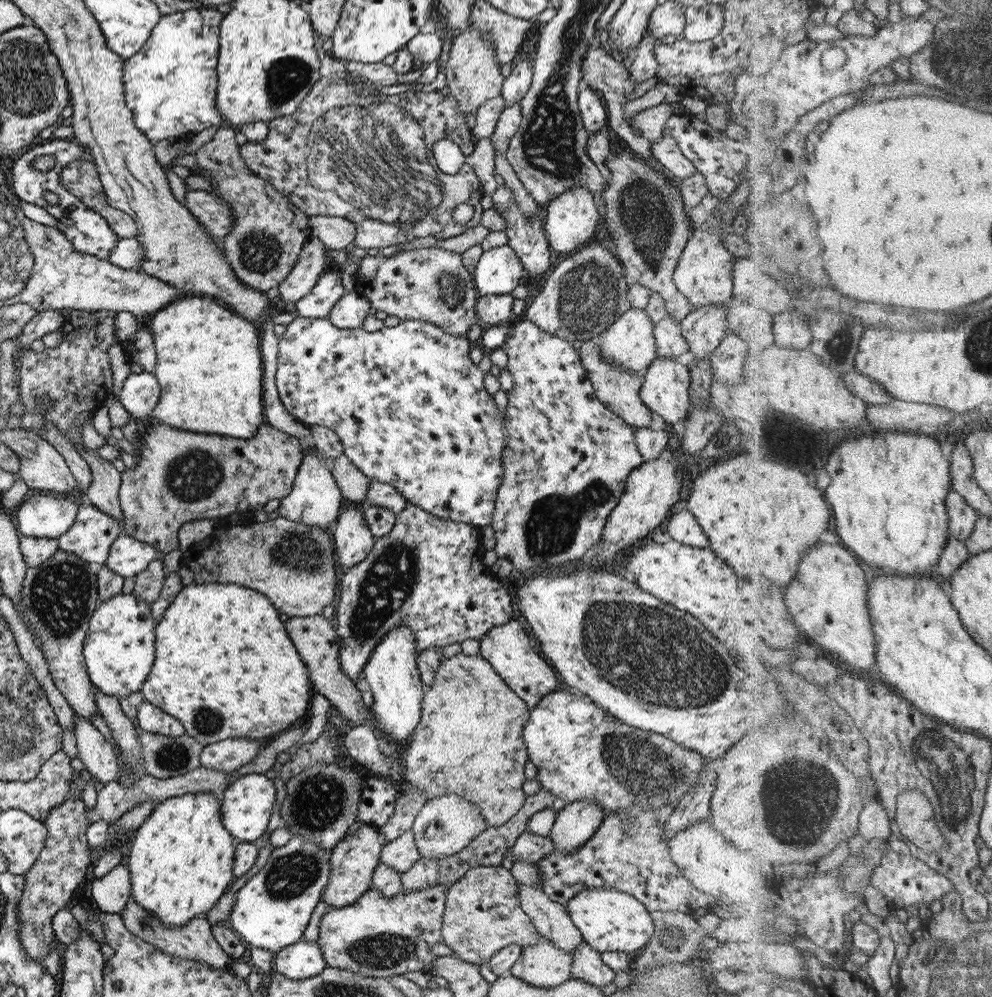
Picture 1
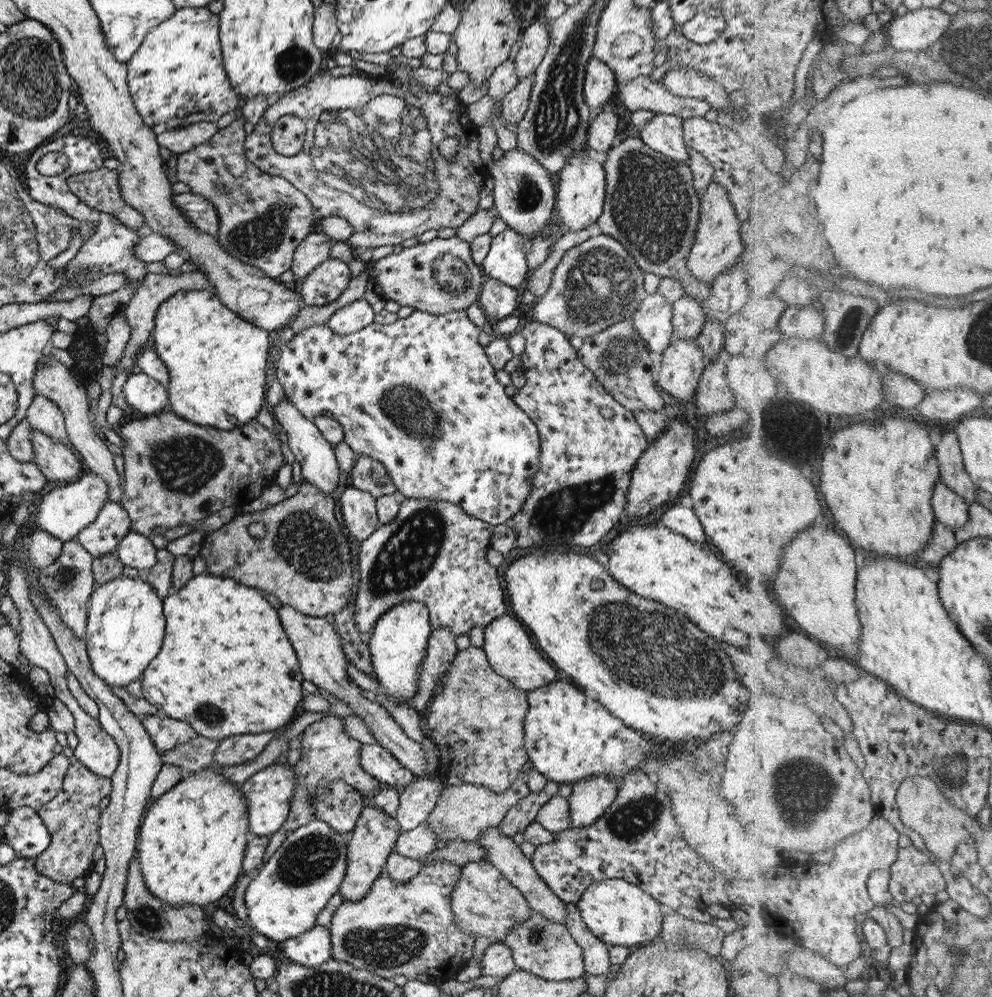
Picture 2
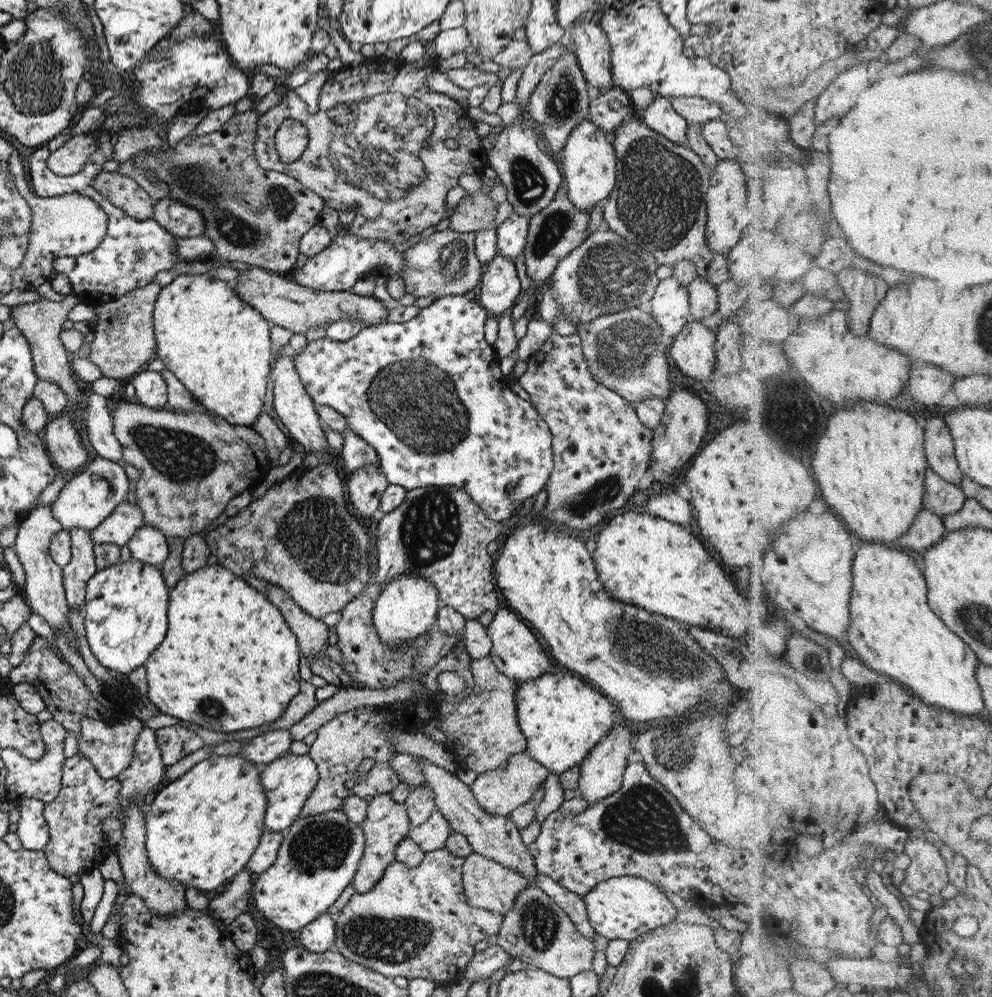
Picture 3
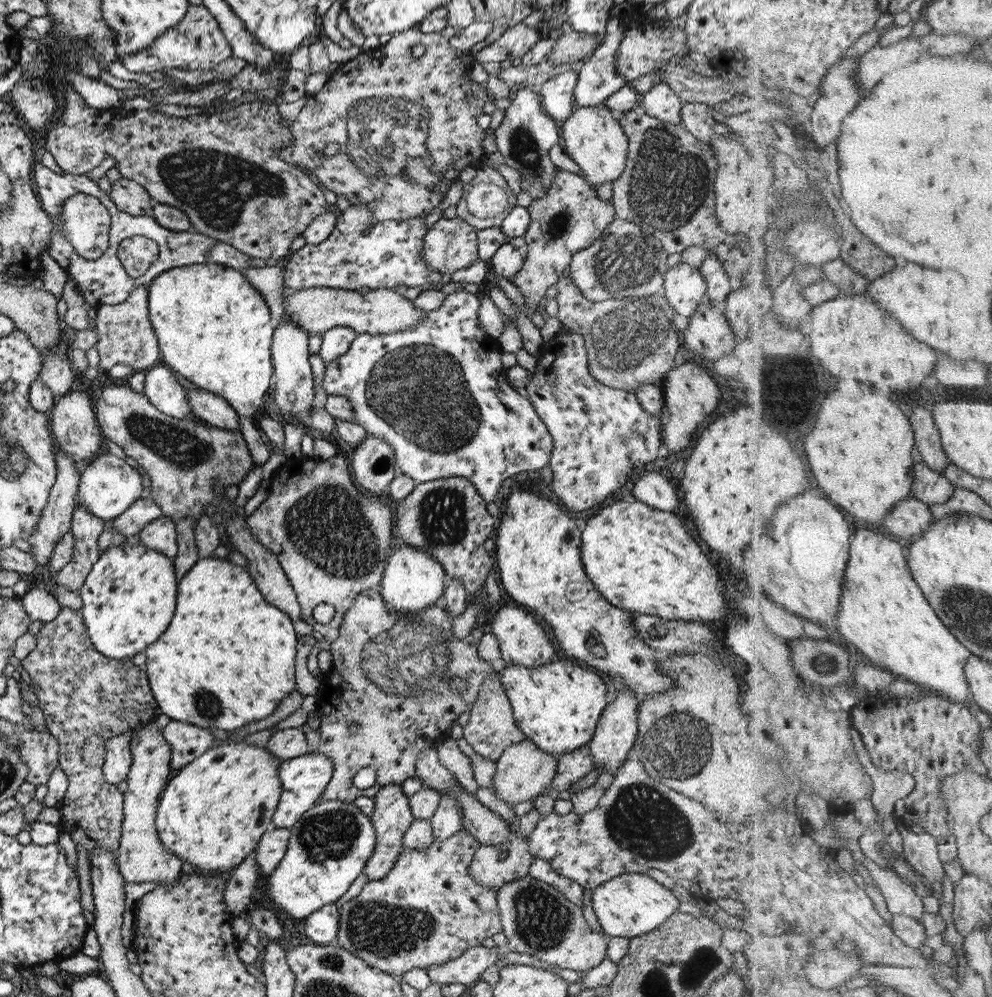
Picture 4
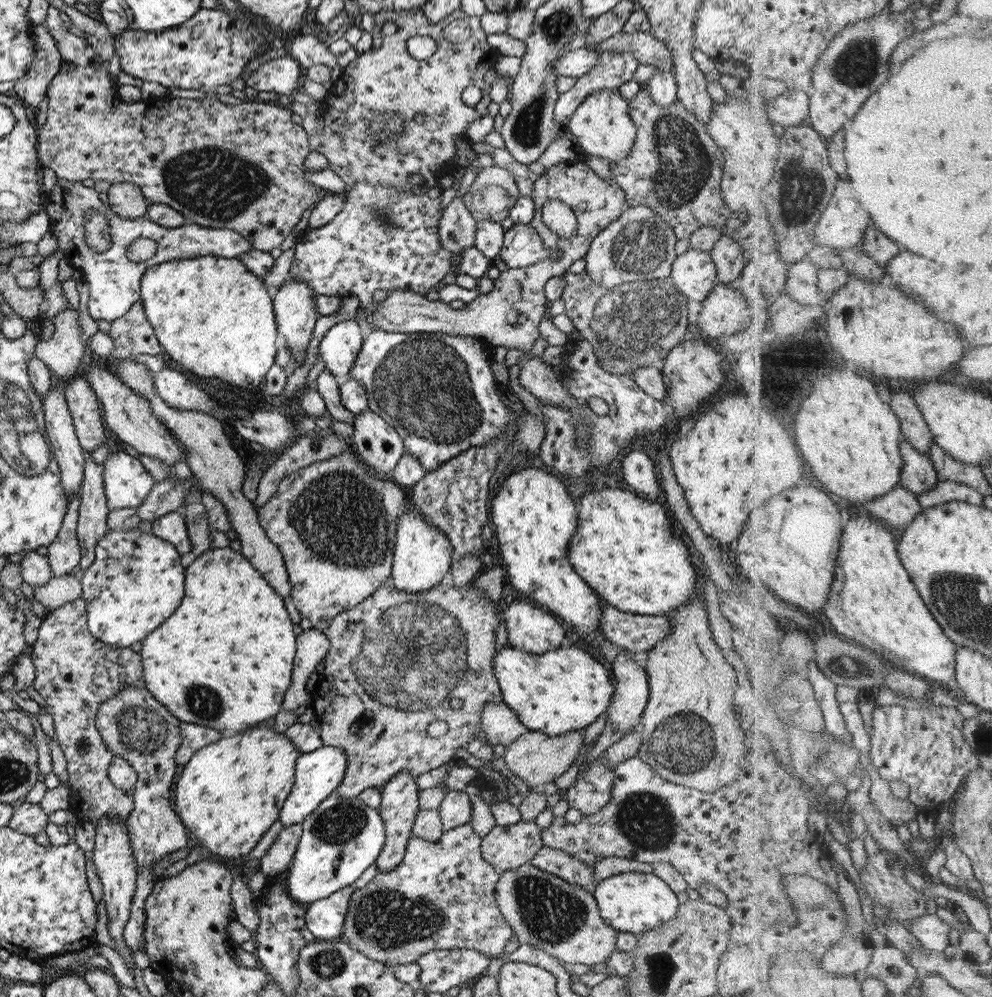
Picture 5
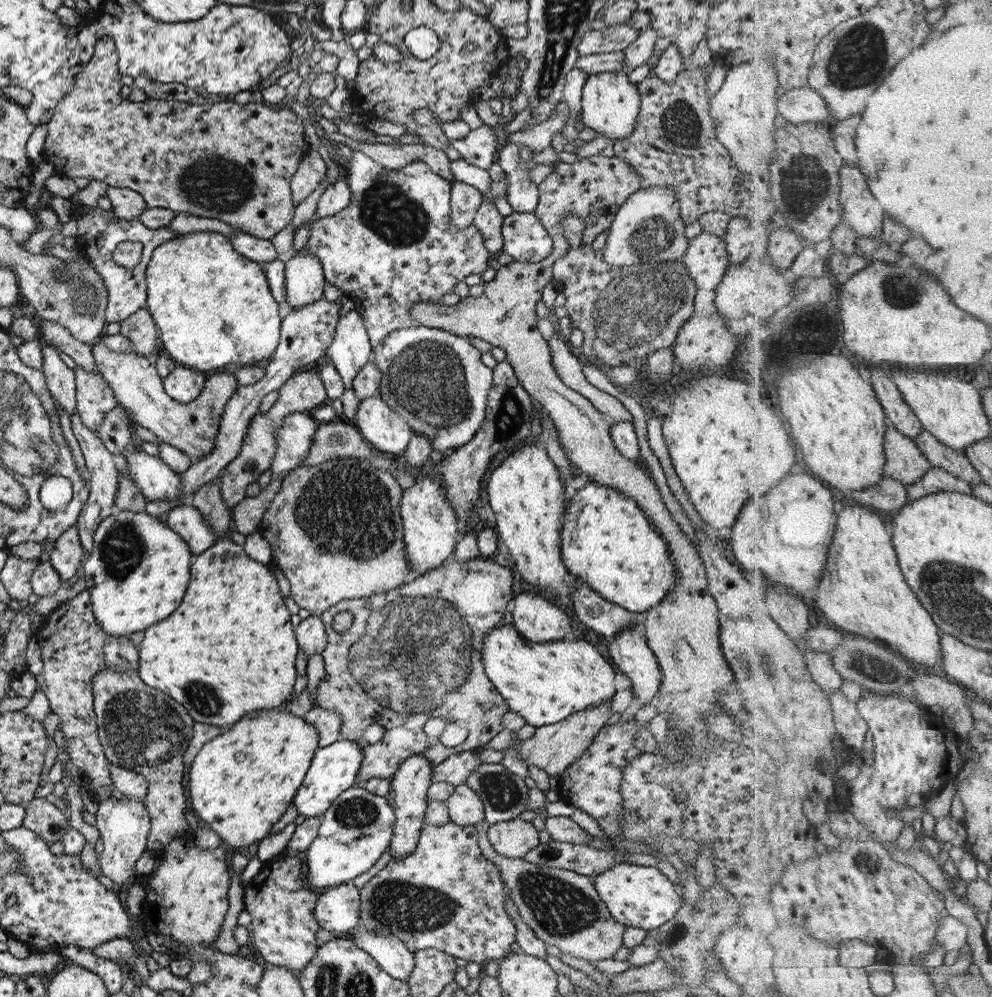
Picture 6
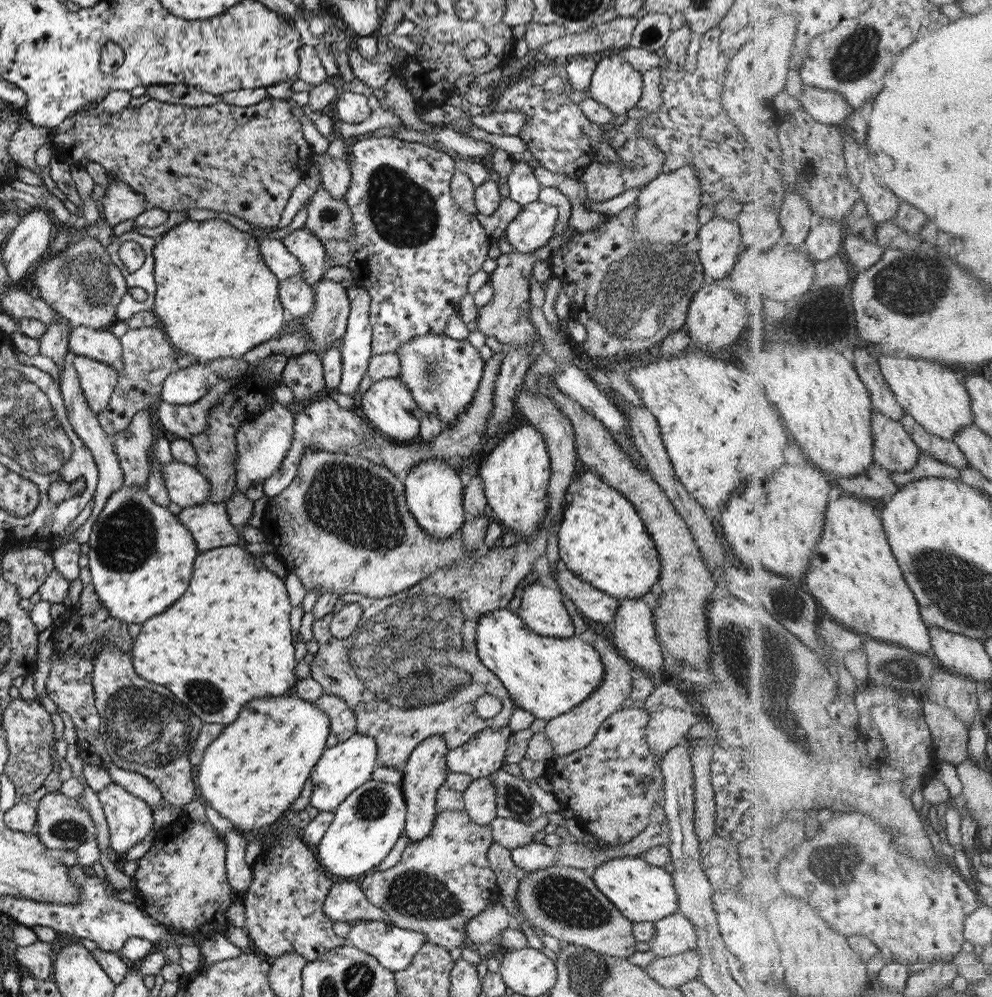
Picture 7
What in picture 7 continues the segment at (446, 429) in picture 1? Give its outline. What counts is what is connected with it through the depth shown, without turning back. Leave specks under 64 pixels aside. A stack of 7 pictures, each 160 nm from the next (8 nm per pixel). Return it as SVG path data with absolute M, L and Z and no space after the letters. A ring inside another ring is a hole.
M425 334L412 337L404 342L397 351L393 351L400 358L399 377L407 387L413 400L417 403L423 414L436 414L441 421L441 428L451 424L458 414L461 414L471 402L479 381L481 380L484 362L480 358L477 349L467 339L454 340L444 334Z

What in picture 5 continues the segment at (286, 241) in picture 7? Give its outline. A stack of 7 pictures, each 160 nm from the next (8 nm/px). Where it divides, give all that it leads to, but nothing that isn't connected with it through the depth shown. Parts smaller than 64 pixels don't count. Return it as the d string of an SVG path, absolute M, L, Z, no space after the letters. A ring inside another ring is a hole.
M288 276L287 280L283 281L277 289L277 293L272 300L277 339L289 352L292 352L296 360L296 367L303 363L313 324L318 318L317 311L314 308L314 295L306 282L296 281L295 279L289 281Z

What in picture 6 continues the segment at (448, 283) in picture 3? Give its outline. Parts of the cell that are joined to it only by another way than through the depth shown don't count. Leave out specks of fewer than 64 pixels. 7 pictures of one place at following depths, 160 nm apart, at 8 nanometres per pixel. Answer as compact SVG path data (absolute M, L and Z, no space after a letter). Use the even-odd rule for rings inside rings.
M459 181L450 183L449 218L451 224L457 228L465 228L471 224L480 206L481 198L481 194L473 186Z

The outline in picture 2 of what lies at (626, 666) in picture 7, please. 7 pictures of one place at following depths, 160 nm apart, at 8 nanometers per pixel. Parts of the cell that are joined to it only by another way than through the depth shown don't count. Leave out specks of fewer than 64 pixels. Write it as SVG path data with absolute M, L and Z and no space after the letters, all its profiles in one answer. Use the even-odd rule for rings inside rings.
M528 760L520 768L517 778L503 792L494 793L487 787L473 783L461 783L441 789L439 797L434 804L433 810L428 814L425 822L431 826L436 834L436 848L445 846L452 840L475 841L483 832L489 828L495 828L500 820L518 800L525 798L530 792L527 787L527 773L531 770L532 763Z

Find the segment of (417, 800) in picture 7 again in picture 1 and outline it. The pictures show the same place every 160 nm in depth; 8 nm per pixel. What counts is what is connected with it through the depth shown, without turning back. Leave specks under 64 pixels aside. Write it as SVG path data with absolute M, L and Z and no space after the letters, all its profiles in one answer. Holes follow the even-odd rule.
M357 818L354 821L343 838L330 850L329 878L320 896L320 901L327 904L329 908L343 908L355 902L370 888L373 871L379 863L381 849L386 843L383 834L377 832L376 828L359 822Z

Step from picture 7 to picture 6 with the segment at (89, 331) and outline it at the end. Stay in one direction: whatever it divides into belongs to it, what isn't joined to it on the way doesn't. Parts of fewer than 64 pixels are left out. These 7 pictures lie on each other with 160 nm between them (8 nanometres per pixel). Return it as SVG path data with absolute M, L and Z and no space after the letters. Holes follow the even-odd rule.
M100 340L91 348L98 372L101 372L102 377L113 391L116 404L127 411L130 420L152 432L161 443L183 451L192 462L206 455L213 448L222 410L227 400L239 387L233 371L220 370L207 375L197 398L183 404L167 396L161 377L155 372L152 360L133 352L119 353L107 350L105 344Z

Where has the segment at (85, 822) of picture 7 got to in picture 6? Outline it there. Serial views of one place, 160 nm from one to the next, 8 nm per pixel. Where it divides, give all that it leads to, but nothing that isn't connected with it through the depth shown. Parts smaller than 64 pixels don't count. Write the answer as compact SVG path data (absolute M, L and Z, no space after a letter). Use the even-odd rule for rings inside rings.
M34 797L24 809L21 827L29 829L48 844L60 840L61 833L70 828L63 813L43 797Z

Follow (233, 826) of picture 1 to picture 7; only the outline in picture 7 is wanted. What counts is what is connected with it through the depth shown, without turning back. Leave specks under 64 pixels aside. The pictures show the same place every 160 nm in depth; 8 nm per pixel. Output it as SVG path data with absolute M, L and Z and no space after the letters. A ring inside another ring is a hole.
M357 732L335 746L326 747L310 774L309 779L314 782L314 787L309 797L309 805L318 812L333 811L348 794L372 778L373 766L376 765L376 750L375 740Z

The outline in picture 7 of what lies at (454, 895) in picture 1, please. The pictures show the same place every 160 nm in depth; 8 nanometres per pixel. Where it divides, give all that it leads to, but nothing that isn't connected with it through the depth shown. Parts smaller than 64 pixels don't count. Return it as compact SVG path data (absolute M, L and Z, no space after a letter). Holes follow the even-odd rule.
M546 813L527 824L514 818L496 816L488 826L491 830L492 840L510 851L512 848L531 843L533 835L543 831L548 821Z

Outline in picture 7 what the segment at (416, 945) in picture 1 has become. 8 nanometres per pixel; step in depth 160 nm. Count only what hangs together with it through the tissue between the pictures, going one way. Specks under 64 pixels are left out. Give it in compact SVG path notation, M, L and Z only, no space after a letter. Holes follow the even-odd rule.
M443 810L443 812L436 813L433 827L426 837L423 837L421 840L415 842L409 841L407 846L403 849L400 859L391 868L388 868L384 871L372 870L370 873L358 879L358 885L359 888L363 891L365 898L371 904L378 906L386 914L385 922L405 930L412 930L420 933L422 932L422 935L424 936L424 939L427 943L436 944L437 946L446 948L448 951L450 951L452 948L463 949L468 947L475 950L479 956L484 956L485 954L489 955L489 952L496 953L497 949L500 947L500 942L498 942L500 939L500 934L498 934L496 938L492 938L490 942L477 944L476 942L471 942L468 939L468 936L464 931L464 926L470 918L473 918L476 914L479 914L479 912L481 912L487 905L491 905L494 899L496 903L498 888L496 887L495 873L491 870L491 868L489 868L489 863L486 859L487 849L493 841L491 830L488 825L477 825L475 822L471 821L472 820L468 817L468 814L463 810Z

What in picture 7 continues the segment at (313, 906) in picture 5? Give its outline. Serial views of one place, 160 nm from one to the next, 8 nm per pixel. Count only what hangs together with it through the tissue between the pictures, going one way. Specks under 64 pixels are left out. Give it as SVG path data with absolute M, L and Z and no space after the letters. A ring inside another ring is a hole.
M357 879L334 880L330 886L329 892L323 901L322 910L327 918L333 922L356 923L362 921L384 921L386 914L374 904L371 904L359 888Z

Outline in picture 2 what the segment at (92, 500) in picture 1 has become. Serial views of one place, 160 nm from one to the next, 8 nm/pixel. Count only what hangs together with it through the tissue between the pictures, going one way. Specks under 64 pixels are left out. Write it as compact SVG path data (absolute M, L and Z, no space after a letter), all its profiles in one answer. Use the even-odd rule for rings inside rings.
M57 351L50 355L45 355L44 359L36 364L32 380L34 396L41 395L55 403L64 416L64 429L70 446L75 450L78 456L81 456L83 464L87 466L92 473L101 475L108 486L108 500L118 502L122 495L119 488L119 475L113 467L113 456L109 453L103 440L94 432L91 424L91 413L88 410L88 402L85 397L84 387L72 376L67 362Z

